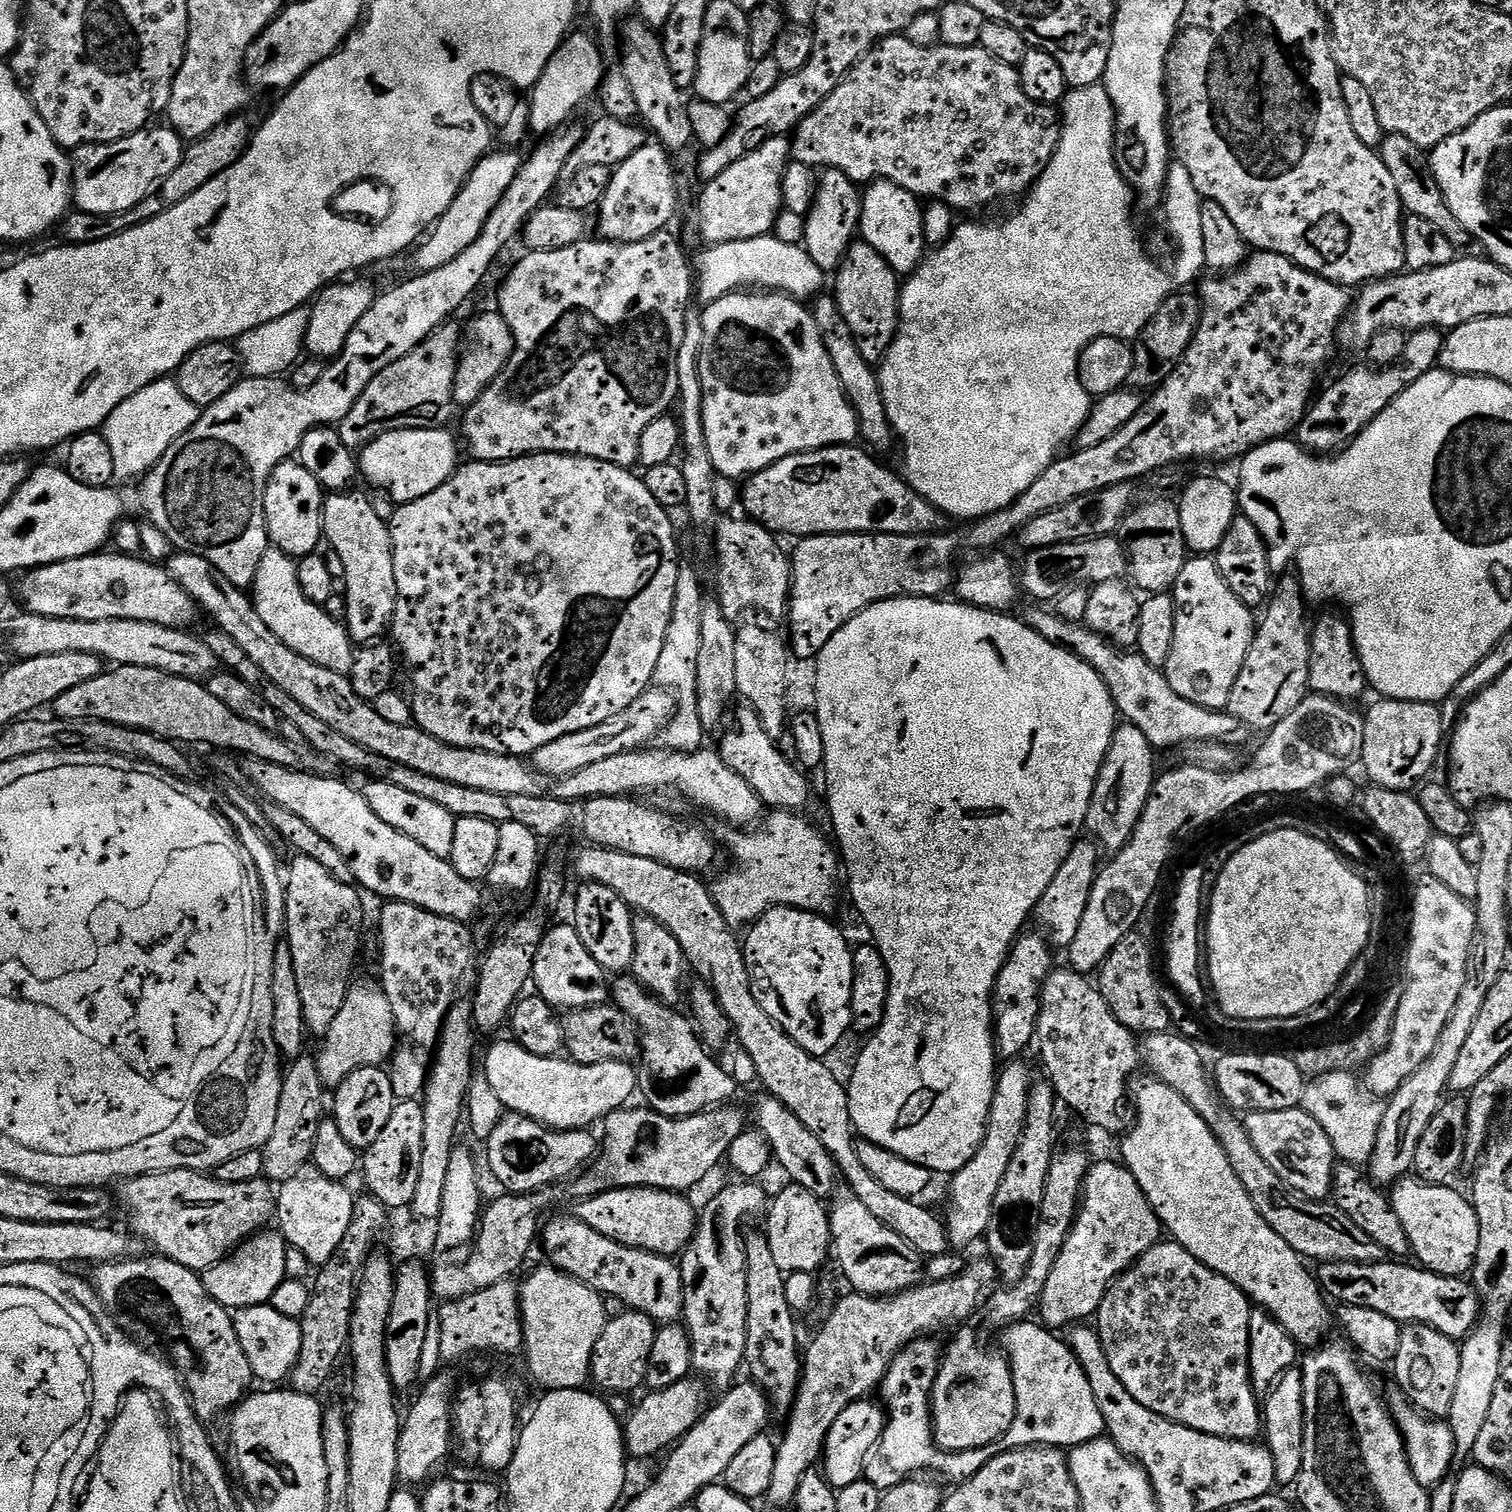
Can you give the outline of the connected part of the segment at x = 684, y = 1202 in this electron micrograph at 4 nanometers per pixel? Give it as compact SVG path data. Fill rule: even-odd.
M614 1188L577 1201L572 1214L600 1234L634 1249L675 1257L687 1247L696 1230L698 1212L689 1197L658 1188Z

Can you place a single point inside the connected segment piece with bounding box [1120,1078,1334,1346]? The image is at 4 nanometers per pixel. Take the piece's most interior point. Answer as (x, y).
(1177, 1162)

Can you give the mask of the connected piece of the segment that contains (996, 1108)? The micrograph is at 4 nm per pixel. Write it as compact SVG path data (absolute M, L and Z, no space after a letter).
M1012 1058L1008 1064L999 1069L996 1079L996 1093L994 1102L988 1115L988 1129L986 1138L974 1156L951 1177L952 1180L952 1209L946 1215L946 1227L951 1247L964 1250L967 1244L972 1244L976 1239L983 1237L988 1230L988 1223L992 1217L994 1194L998 1194L998 1185L1006 1175L1006 1168L1018 1150L1018 1144L1024 1137L1026 1114L1030 1106L1030 1094L1034 1077L1032 1068L1027 1064L1027 1059Z

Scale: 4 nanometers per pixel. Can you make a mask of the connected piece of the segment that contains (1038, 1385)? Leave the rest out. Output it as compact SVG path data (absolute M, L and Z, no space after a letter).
M1021 1322L1019 1324L1010 1324L1007 1328L1003 1329L1002 1337L1004 1336L1004 1344L1002 1343L1003 1351L1006 1353L1009 1364L1012 1365L1012 1377L1014 1378L1014 1390L1016 1391L1016 1417L1013 1420L1013 1424L1010 1426L1007 1435L1001 1437L998 1443L990 1444L980 1449L970 1449L965 1452L947 1452L943 1451L936 1445L936 1438L933 1432L933 1418L932 1418L932 1387L936 1385L936 1375L940 1372L940 1363L942 1361L942 1348L939 1348L935 1344L935 1339L932 1338L917 1338L896 1355L896 1358L892 1365L888 1368L888 1372L884 1375L884 1382L880 1385L878 1392L879 1395L884 1395L882 1399L883 1407L886 1409L886 1423L884 1425L884 1433L880 1439L879 1445L875 1452L872 1453L868 1467L866 1469L866 1479L869 1480L874 1486L878 1486L878 1490L881 1494L889 1492L894 1486L898 1486L902 1481L909 1479L913 1474L924 1474L929 1468L932 1472L941 1472L948 1480L953 1480L953 1485L959 1486L965 1484L970 1478L974 1478L974 1474L978 1474L978 1470L982 1470L982 1466L986 1466L986 1462L990 1462L996 1457L999 1452L1008 1452L1012 1448L1030 1448L1033 1446L1043 1446L1046 1448L1062 1448L1065 1450L1071 1450L1077 1448L1080 1444L1085 1444L1091 1440L1099 1440L1105 1435L1106 1429L1104 1427L1104 1419L1102 1418L1102 1410L1098 1410L1098 1402L1094 1398L1094 1390L1090 1390L1090 1382L1086 1378L1086 1374L1082 1370L1082 1366L1078 1362L1078 1358L1072 1353L1071 1343L1059 1340L1057 1333L1051 1328L1041 1326L1039 1323L1028 1324L1032 1322Z

